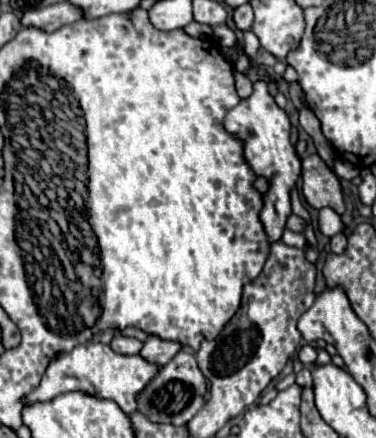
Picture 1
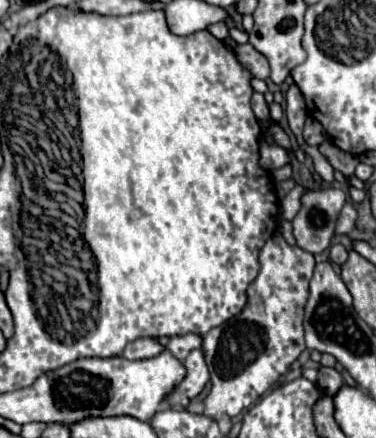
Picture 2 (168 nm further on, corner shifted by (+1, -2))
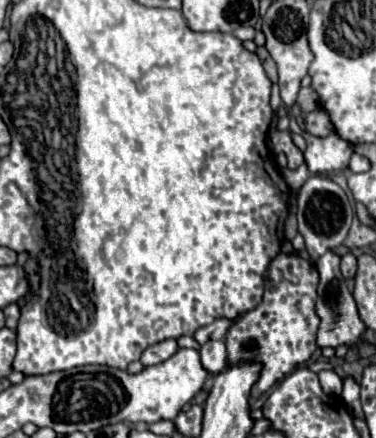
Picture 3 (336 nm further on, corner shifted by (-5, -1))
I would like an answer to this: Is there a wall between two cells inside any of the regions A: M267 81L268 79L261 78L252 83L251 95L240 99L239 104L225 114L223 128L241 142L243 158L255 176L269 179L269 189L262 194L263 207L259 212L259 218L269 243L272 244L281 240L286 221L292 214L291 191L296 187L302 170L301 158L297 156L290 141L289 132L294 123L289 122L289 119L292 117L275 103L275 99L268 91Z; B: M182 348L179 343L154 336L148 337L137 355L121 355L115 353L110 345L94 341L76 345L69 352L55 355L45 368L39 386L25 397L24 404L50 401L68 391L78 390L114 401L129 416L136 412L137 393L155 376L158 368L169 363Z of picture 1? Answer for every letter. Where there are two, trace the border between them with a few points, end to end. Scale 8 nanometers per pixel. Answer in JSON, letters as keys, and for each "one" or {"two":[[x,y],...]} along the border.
{"A":"one","B":{"two":[[137,354],[147,361],[157,368]]}}

